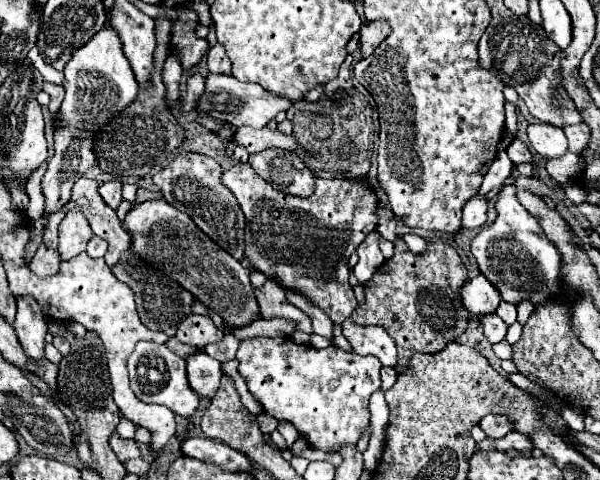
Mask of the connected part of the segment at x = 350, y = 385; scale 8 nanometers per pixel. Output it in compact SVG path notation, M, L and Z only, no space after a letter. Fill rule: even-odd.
M253 337L245 339L239 345L237 351L239 361L239 373L247 381L249 393L257 399L257 403L263 407L265 413L273 415L275 419L287 419L295 425L301 437L309 441L309 445L333 453L339 451L345 445L357 445L365 429L369 427L369 397L375 389L381 387L381 361L373 355L357 355L347 353L339 347L327 347L327 349L315 349L311 345L297 345L291 341L291 337Z

